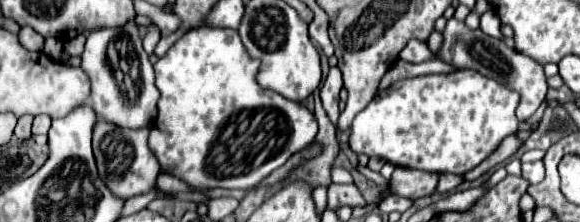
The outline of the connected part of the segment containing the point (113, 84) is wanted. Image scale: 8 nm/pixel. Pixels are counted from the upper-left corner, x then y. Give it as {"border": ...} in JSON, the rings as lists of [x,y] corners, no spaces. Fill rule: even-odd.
{"border":[[[130,20],[126,26],[122,28],[104,28],[104,30],[92,30],[86,38],[86,48],[84,48],[84,54],[82,54],[82,64],[80,68],[88,74],[88,80],[90,80],[90,108],[96,112],[98,120],[104,120],[104,122],[110,122],[110,124],[116,124],[120,128],[132,128],[132,130],[140,130],[140,128],[150,128],[154,124],[154,118],[158,114],[158,108],[156,108],[156,102],[158,102],[158,88],[154,84],[154,70],[152,70],[152,64],[148,60],[148,54],[144,52],[142,48],[142,40],[138,36],[138,30],[136,30],[136,24],[134,20]],[[118,38],[128,38],[138,54],[138,60],[140,60],[140,80],[142,80],[142,86],[138,90],[138,96],[134,102],[126,102],[126,96],[122,94],[118,82],[114,80],[112,76],[112,70],[108,66],[108,58],[106,58],[106,50],[108,50],[108,44],[112,40],[118,40]]]}

